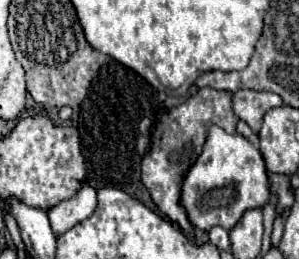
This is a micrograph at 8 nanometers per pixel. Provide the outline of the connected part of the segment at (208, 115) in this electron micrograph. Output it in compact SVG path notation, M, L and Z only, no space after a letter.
M202 87L188 101L166 111L156 123L156 129L152 133L154 145L150 145L150 151L142 157L142 183L148 189L154 205L168 219L172 219L186 231L194 231L194 227L188 221L188 215L184 213L184 205L180 205L180 189L182 189L184 173L188 173L196 157L200 157L208 129L212 125L220 125L228 133L234 133L236 123L238 123L238 117L232 111L232 93L218 91L212 87Z

